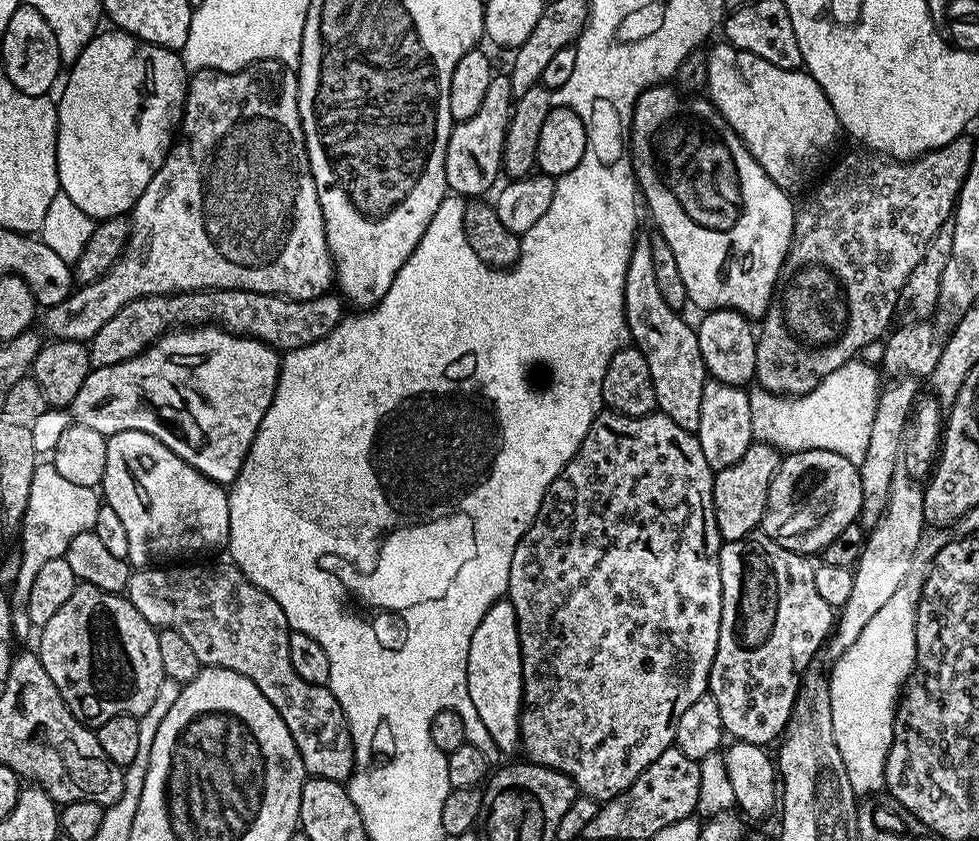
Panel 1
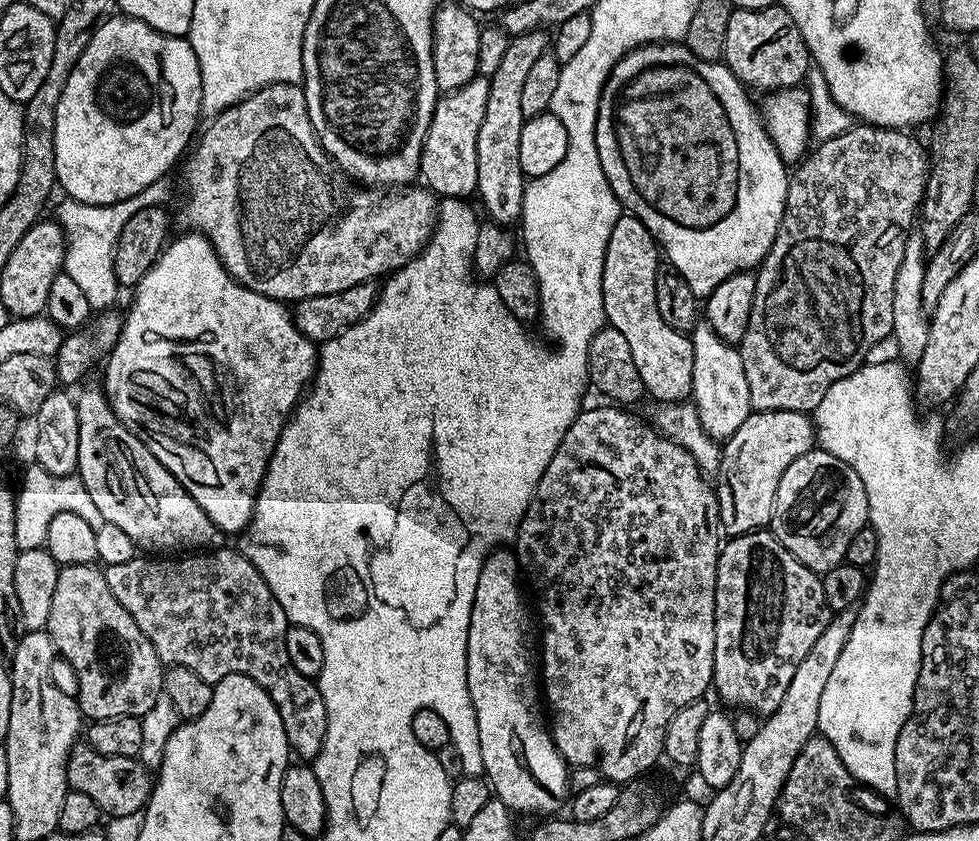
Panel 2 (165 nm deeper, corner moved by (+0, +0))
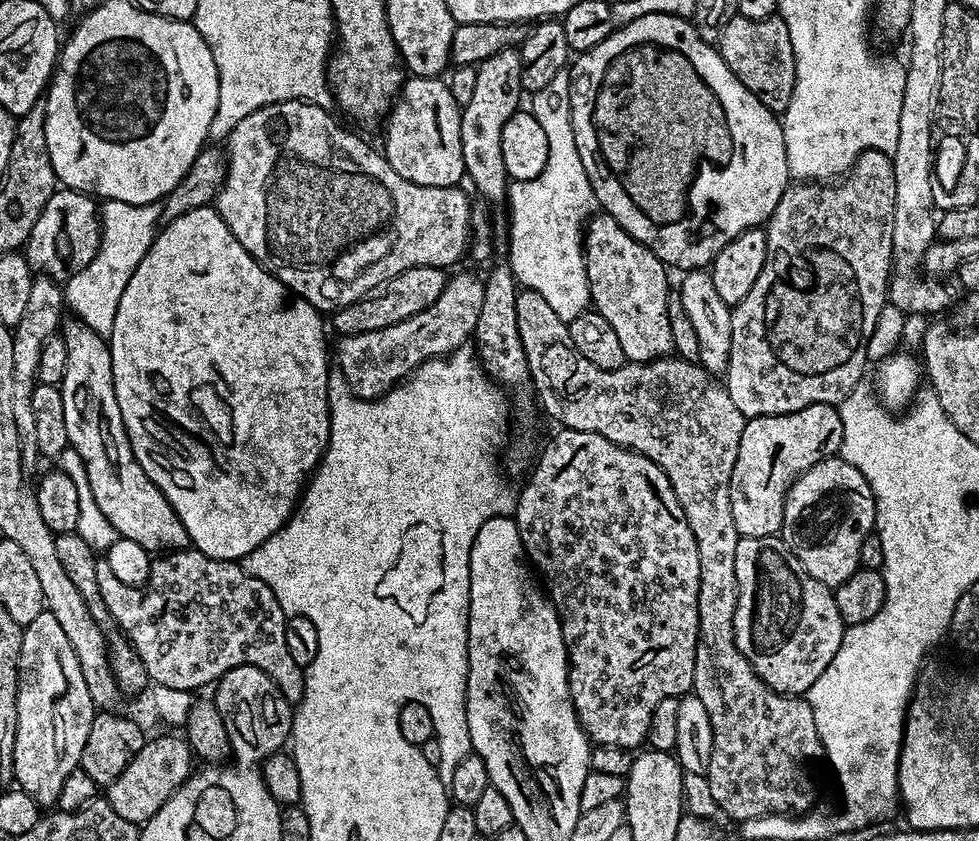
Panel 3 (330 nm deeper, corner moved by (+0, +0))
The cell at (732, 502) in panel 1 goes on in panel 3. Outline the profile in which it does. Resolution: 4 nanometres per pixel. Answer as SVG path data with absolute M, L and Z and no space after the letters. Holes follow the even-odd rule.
M815 404L777 416L751 417L742 430L742 442L738 442L738 458L730 474L730 514L734 514L734 526L738 534L750 538L777 535L784 526L784 507L793 482L819 460L835 457L841 446L842 418L839 407L834 404Z

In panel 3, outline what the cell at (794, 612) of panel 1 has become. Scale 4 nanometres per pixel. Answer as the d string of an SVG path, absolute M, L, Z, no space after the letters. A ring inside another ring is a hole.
M779 535L763 536L762 538L741 536L738 542L738 551L734 554L734 574L738 586L738 602L734 614L734 634L732 637L738 646L738 650L742 650L742 654L750 662L750 666L758 674L758 678L762 678L762 682L766 682L766 686L770 686L776 692L781 692L787 696L804 696L810 690L810 686L814 686L814 682L818 682L822 670L826 670L826 666L830 666L834 654L838 654L838 646L842 646L846 626L842 622L842 614L838 614L838 606L832 597L833 589L827 588L822 582L818 582L818 578L810 578L810 574L806 574L802 562L798 562L796 555L790 551L788 545Z

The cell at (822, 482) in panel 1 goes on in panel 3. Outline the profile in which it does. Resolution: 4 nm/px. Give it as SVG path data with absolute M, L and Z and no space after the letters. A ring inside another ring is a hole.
M825 458L810 466L810 470L803 472L788 491L784 507L782 539L796 555L798 562L802 562L810 578L818 578L818 582L834 590L860 567L862 542L866 542L866 538L873 535L875 526L876 503L866 478L862 478L859 470L850 466L850 462L846 462L843 458Z

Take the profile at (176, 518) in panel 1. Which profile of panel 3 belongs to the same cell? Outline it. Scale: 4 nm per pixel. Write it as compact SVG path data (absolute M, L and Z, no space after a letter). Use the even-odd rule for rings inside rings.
M81 320L63 321L62 335L66 346L66 370L58 385L62 394L62 410L66 413L66 438L86 466L86 478L98 509L109 519L120 538L138 542L149 554L164 554L189 547L186 526L170 506L170 502L146 478L146 470L138 466L130 438L118 410L114 394L114 366L109 341L94 334Z

